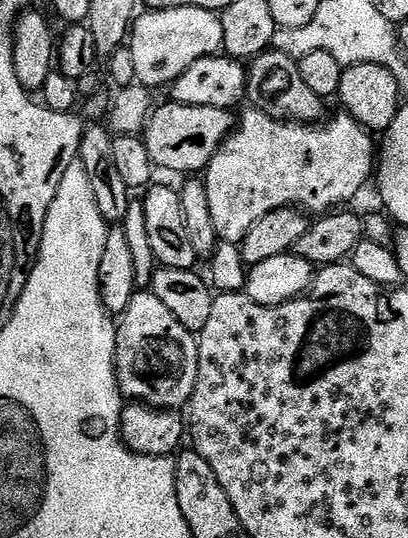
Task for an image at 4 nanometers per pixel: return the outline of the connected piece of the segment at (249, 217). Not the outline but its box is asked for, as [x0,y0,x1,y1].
[203,110,375,245]

